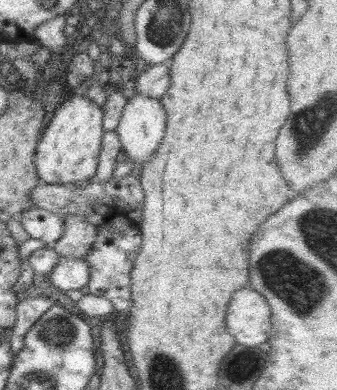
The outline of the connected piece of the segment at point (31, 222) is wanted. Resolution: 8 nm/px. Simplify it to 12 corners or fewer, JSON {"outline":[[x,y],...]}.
{"outline":[[34,207],[18,219],[32,238],[51,244],[62,236],[63,218]]}

